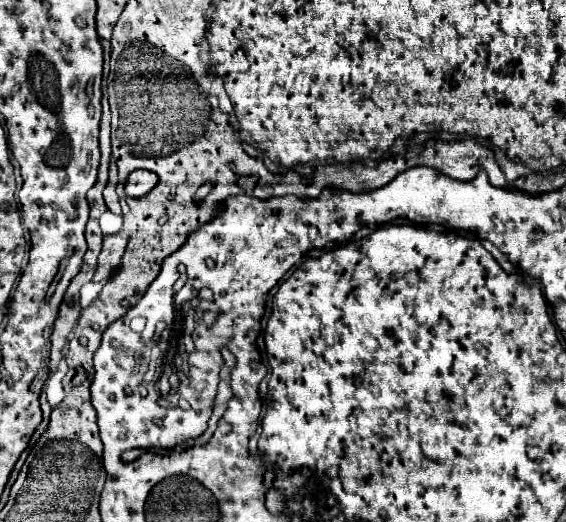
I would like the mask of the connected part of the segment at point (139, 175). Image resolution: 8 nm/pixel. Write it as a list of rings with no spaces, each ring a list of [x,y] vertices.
[[[135,170],[135,172],[131,172],[129,178],[127,178],[125,192],[127,192],[127,196],[131,196],[131,198],[141,198],[141,196],[145,196],[149,190],[155,188],[157,180],[159,180],[157,174],[149,172],[149,170]]]

